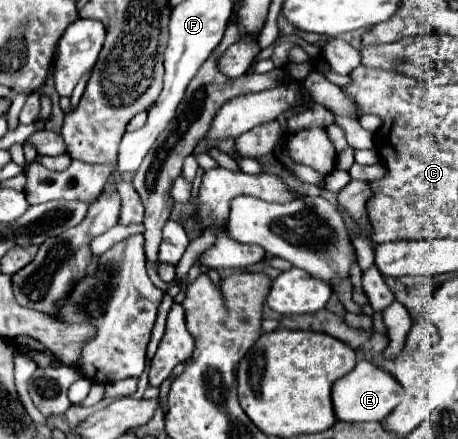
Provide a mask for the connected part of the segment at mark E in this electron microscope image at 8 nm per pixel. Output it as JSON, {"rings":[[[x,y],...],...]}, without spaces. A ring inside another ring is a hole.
{"rings":[[[359,359],[357,367],[347,373],[345,377],[337,379],[333,383],[331,399],[333,399],[333,411],[339,421],[355,423],[355,421],[381,421],[387,413],[391,413],[399,401],[401,401],[403,389],[401,385],[383,369],[373,365],[367,359]]]}

